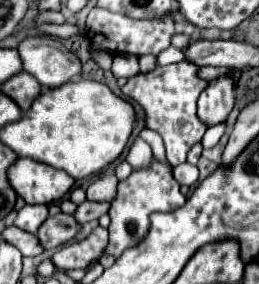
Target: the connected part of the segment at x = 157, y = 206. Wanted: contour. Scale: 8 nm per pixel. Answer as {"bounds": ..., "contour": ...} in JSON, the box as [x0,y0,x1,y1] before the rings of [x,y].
{"bounds":[105,158,185,258],"contour":[[[153,158],[149,168],[133,170],[129,178],[119,182],[115,200],[111,202],[111,208],[109,208],[111,226],[109,226],[109,246],[105,254],[119,258],[127,248],[143,240],[143,236],[149,230],[151,212],[171,212],[183,204],[185,204],[185,196],[181,194],[179,184],[173,178],[173,168],[169,164]]]}

